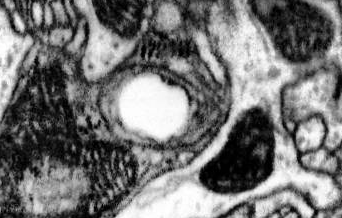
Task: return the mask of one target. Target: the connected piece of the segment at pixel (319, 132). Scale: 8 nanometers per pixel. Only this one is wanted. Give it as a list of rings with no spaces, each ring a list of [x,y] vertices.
[[[313,116],[311,120],[299,122],[293,136],[295,136],[295,146],[301,154],[309,150],[317,150],[321,148],[323,138],[325,138],[325,124],[319,116]]]

